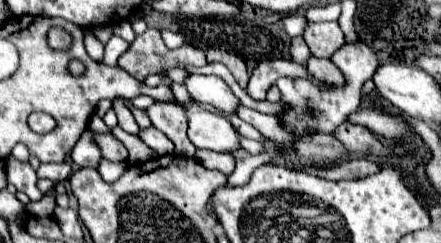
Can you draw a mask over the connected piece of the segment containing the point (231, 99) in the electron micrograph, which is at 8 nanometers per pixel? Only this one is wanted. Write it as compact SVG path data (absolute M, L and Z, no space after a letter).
M189 76L185 82L189 94L205 104L215 106L225 114L233 114L241 106L239 98L231 92L231 88L219 76Z

